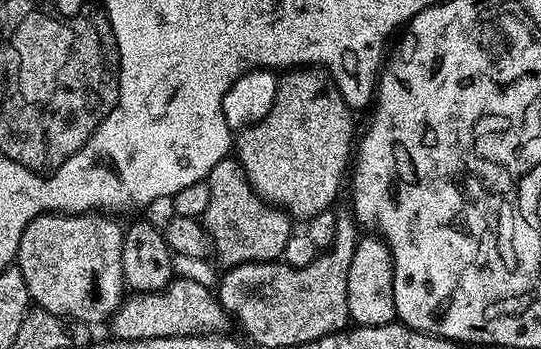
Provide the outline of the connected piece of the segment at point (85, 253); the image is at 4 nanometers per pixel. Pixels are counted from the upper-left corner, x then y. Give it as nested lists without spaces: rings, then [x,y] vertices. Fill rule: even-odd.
[[[103,212],[85,214],[39,214],[25,228],[19,241],[17,268],[25,276],[32,303],[40,310],[48,310],[57,316],[96,324],[106,323],[119,303],[125,297],[123,273],[121,272],[121,244],[123,243],[122,225],[114,222],[114,217]]]

